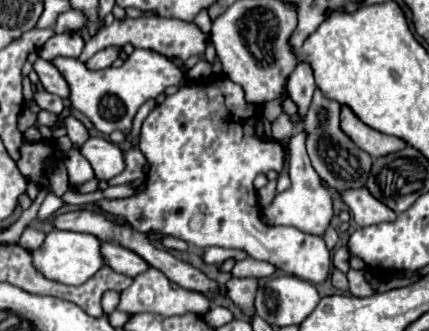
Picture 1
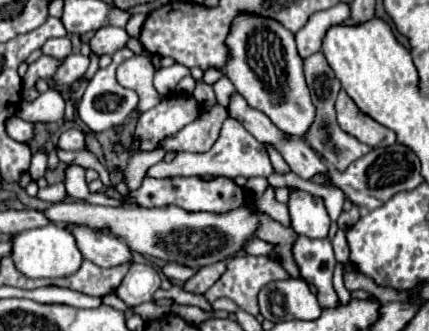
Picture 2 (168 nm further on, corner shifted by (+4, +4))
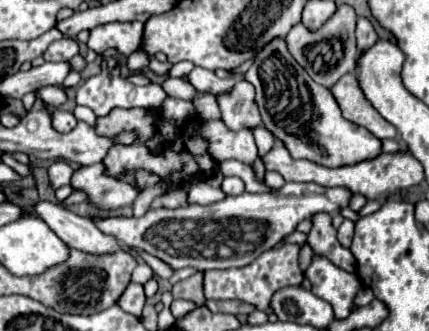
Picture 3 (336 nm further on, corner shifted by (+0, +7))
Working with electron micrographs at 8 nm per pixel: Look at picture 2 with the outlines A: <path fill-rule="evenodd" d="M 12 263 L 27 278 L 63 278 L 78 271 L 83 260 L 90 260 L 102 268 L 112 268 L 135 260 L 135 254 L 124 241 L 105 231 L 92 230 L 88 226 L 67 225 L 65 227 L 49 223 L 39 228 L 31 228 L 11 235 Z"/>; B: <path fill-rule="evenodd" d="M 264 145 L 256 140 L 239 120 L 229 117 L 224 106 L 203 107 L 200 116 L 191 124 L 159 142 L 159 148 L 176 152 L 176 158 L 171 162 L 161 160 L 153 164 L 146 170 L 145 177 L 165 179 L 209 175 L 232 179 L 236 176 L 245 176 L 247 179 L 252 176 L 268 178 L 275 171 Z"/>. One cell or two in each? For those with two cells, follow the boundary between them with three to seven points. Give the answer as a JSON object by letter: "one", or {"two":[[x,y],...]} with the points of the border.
{"A":{"two":[[66,226],[66,229],[75,240],[75,245],[83,259]]},"B":{"two":[[228,117],[221,123],[216,140],[207,151],[179,151],[177,153]]}}

